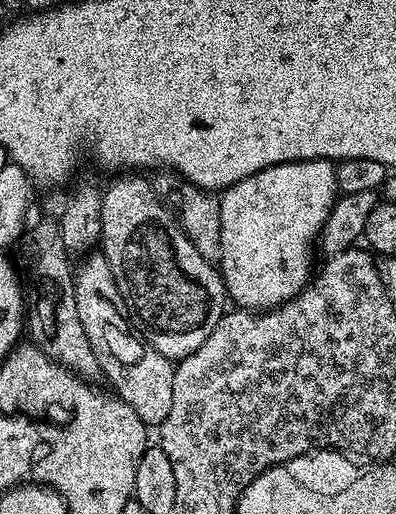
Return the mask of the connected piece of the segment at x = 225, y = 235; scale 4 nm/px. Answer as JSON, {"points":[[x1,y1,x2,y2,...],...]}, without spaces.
{"points":[[307,159,306,161,294,161,293,163,283,163,282,165,274,165,273,167,267,167,266,169,262,169,258,173,254,173,250,177,246,177,242,181,238,181,232,187,225,187,222,194,219,196,220,200,220,212,222,213,222,253,220,254,220,262,218,264,218,270,220,272,220,276,224,279,224,289,229,300,232,299,237,308,243,309,245,311,250,311,253,313,259,313,262,311,270,311,274,307,281,307,282,304,288,303,293,299,295,295,299,295,301,291,304,290,305,287,308,286,310,280,314,275,314,267,312,271,312,246,317,246,318,240,320,239,320,231,326,225,326,221,330,217,330,213,332,212,332,206,336,203,338,198,338,192,336,190,336,169,335,166,327,159]]}

